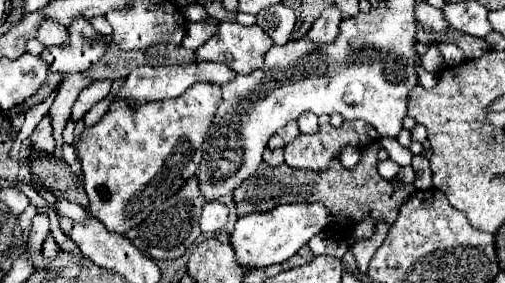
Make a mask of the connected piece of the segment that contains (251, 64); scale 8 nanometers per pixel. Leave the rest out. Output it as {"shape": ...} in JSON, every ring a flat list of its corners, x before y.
{"shape":[[221,22,217,32,201,46,195,50,197,62,223,62,227,64,233,72,239,74,251,74,257,68,263,68,263,56,271,48,271,40,267,40,267,34,261,32,257,24,253,26,241,26,237,22]]}

